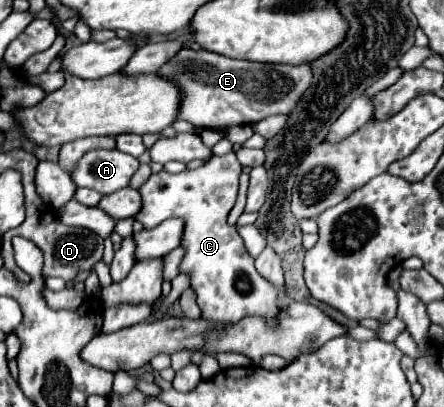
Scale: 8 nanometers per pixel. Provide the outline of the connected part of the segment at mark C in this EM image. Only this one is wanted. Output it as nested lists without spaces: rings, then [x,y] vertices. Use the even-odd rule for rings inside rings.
[[[235,153],[223,157],[211,157],[211,161],[199,169],[189,169],[183,173],[151,173],[151,177],[139,187],[143,207],[135,219],[151,229],[163,219],[181,217],[185,219],[183,247],[187,249],[181,263],[181,271],[191,275],[191,287],[197,293],[197,303],[201,307],[201,317],[213,323],[229,325],[237,323],[247,315],[261,315],[269,321],[279,317],[279,309],[285,305],[285,289],[275,289],[267,283],[255,269],[253,257],[245,251],[243,239],[237,227],[227,223],[227,215],[235,205],[239,191],[241,163]]]

